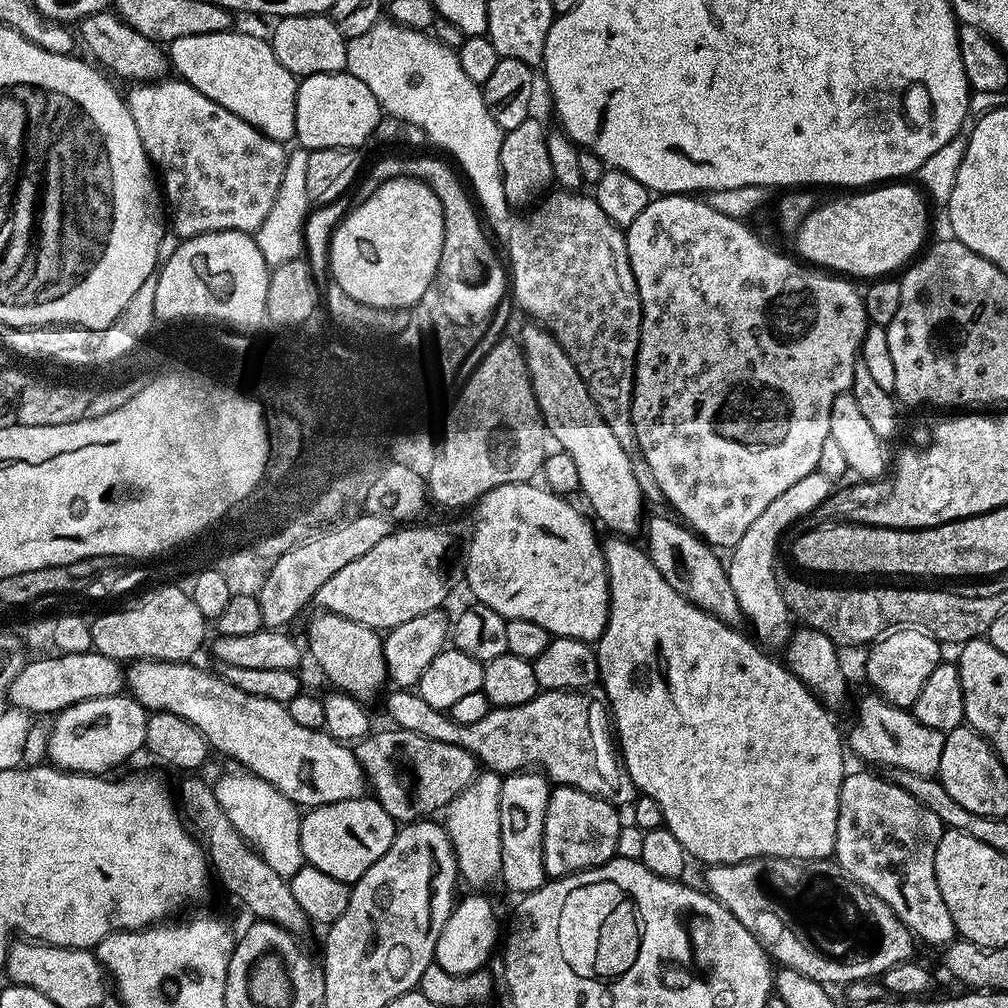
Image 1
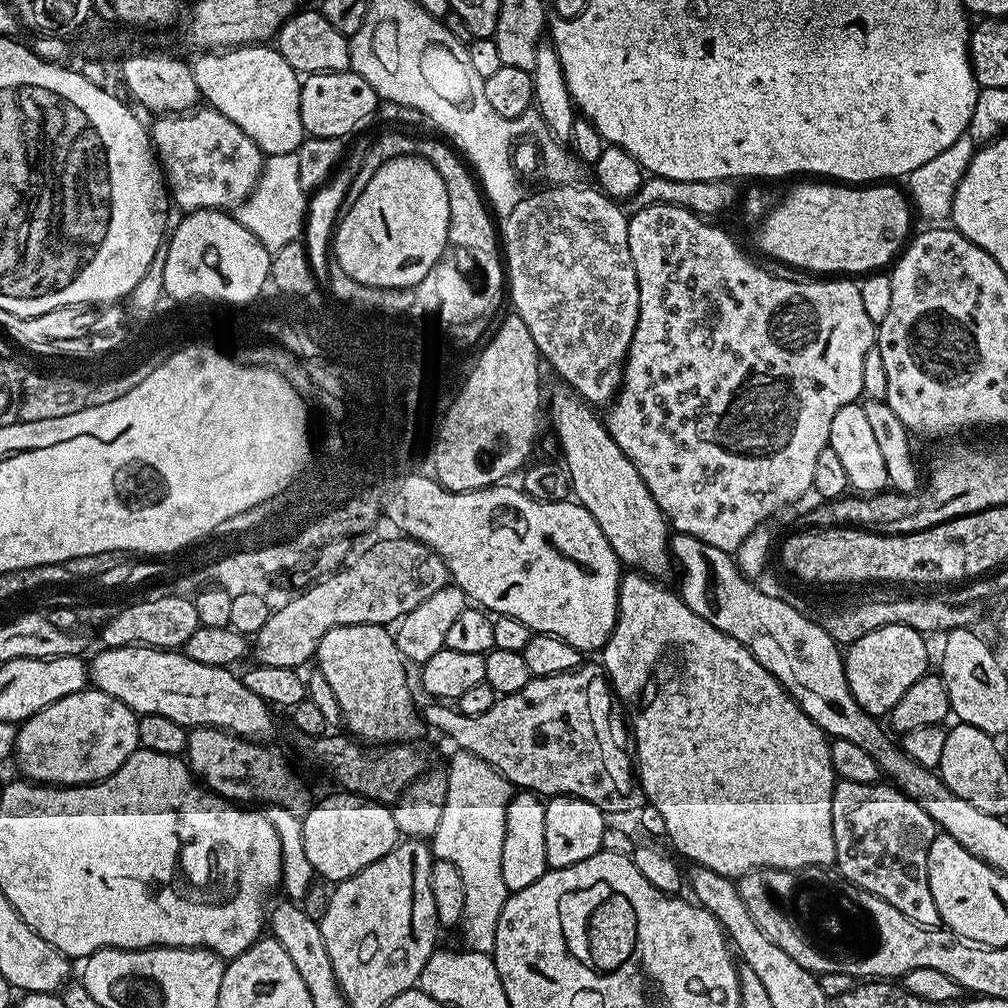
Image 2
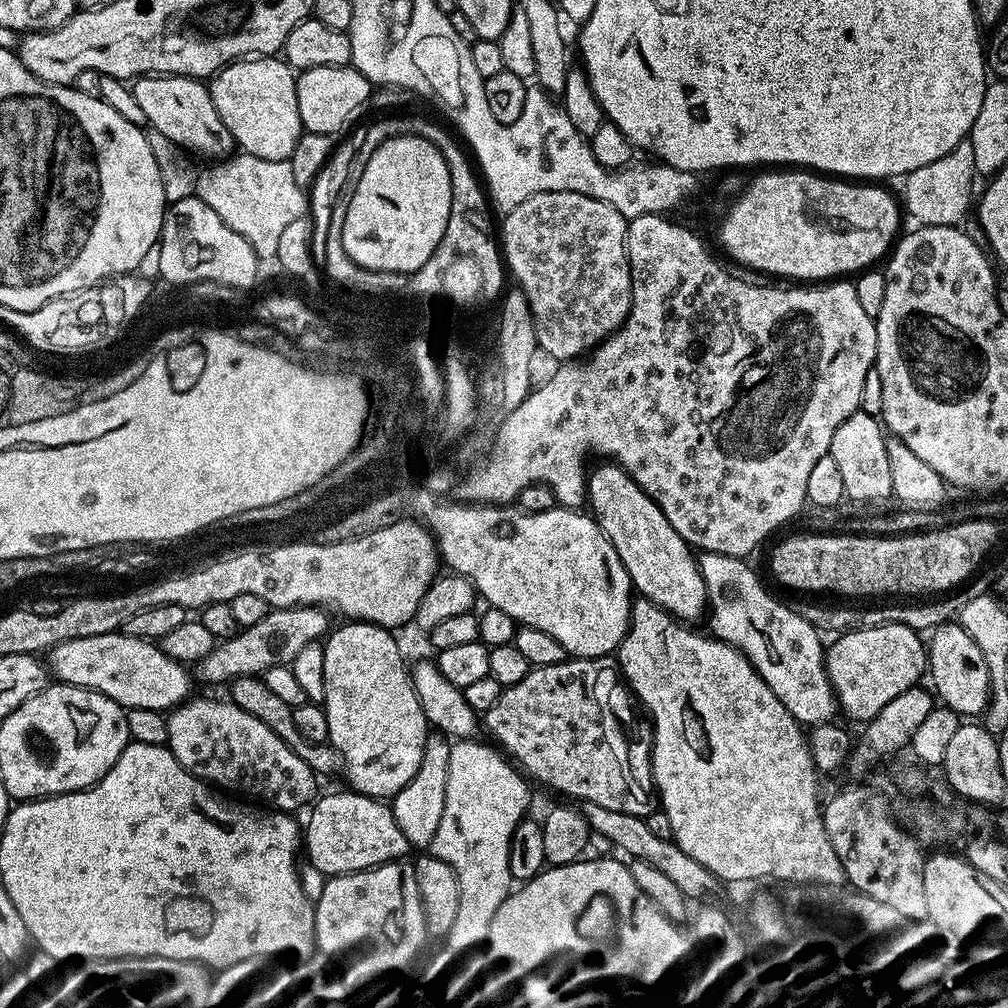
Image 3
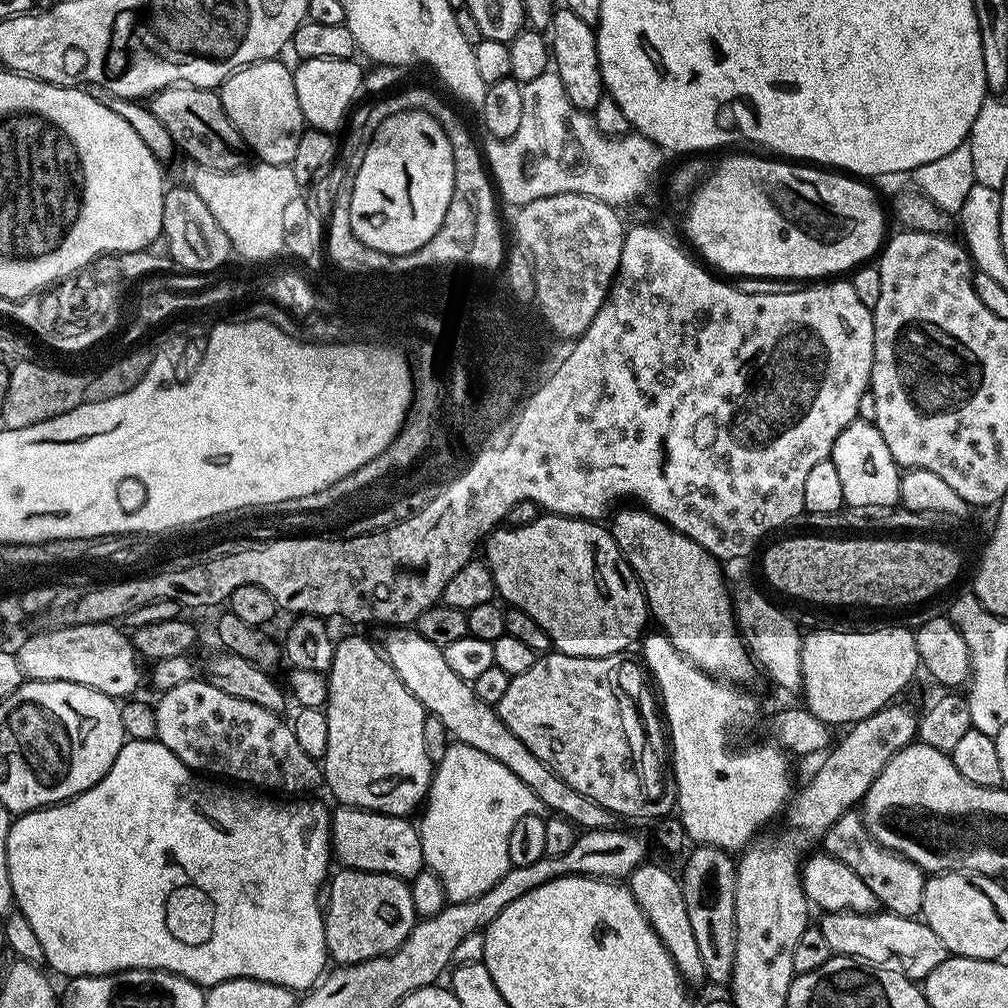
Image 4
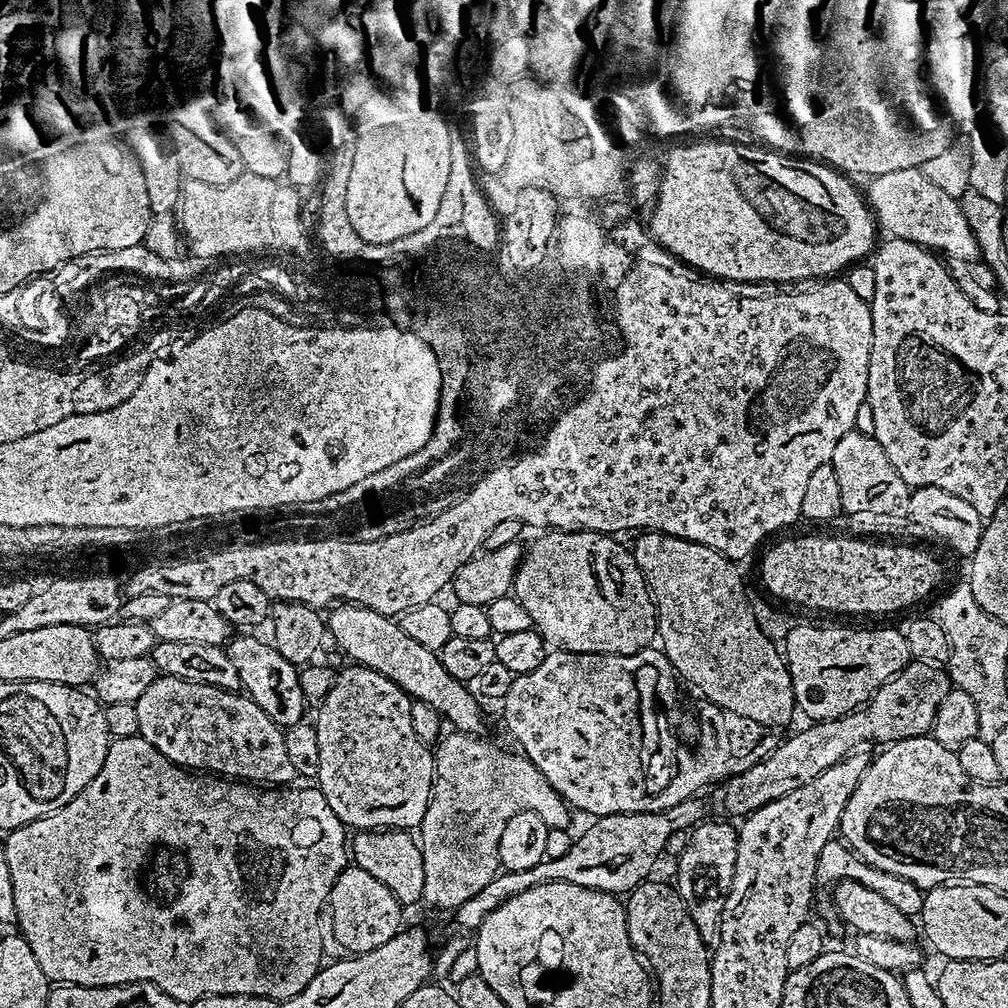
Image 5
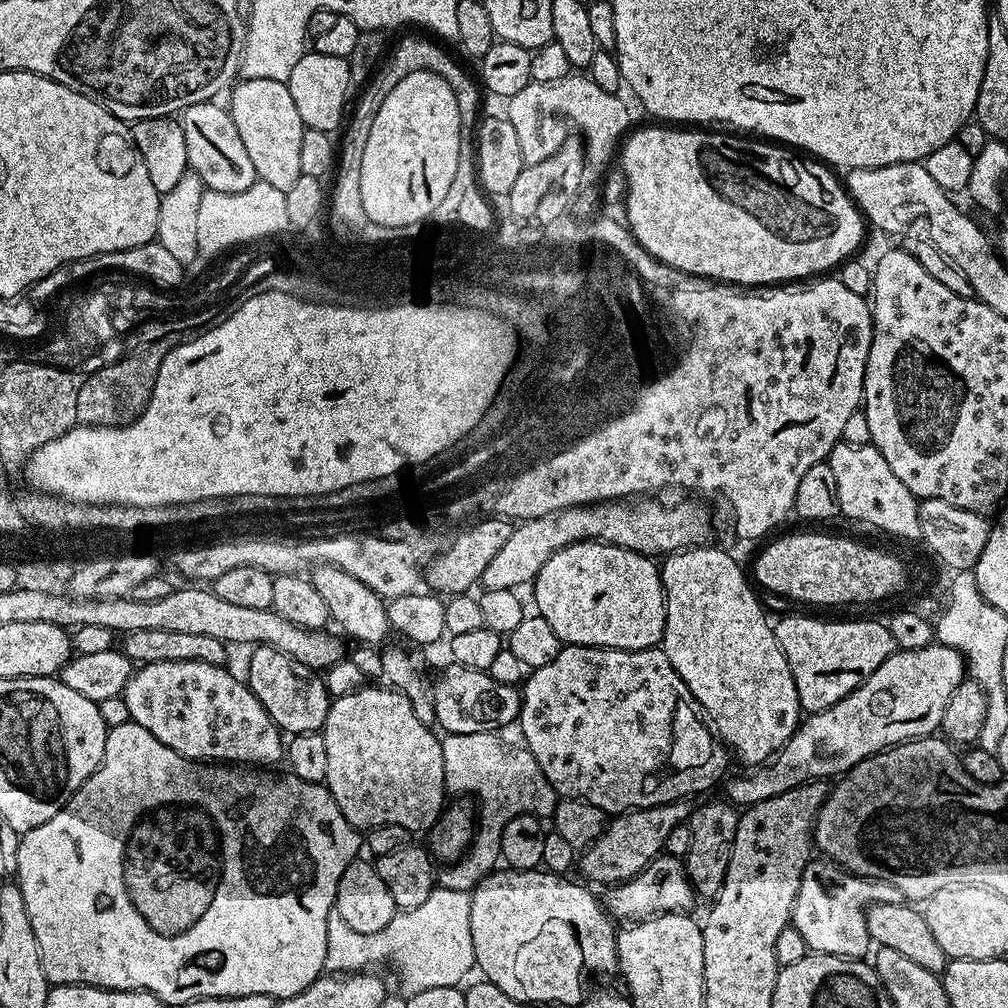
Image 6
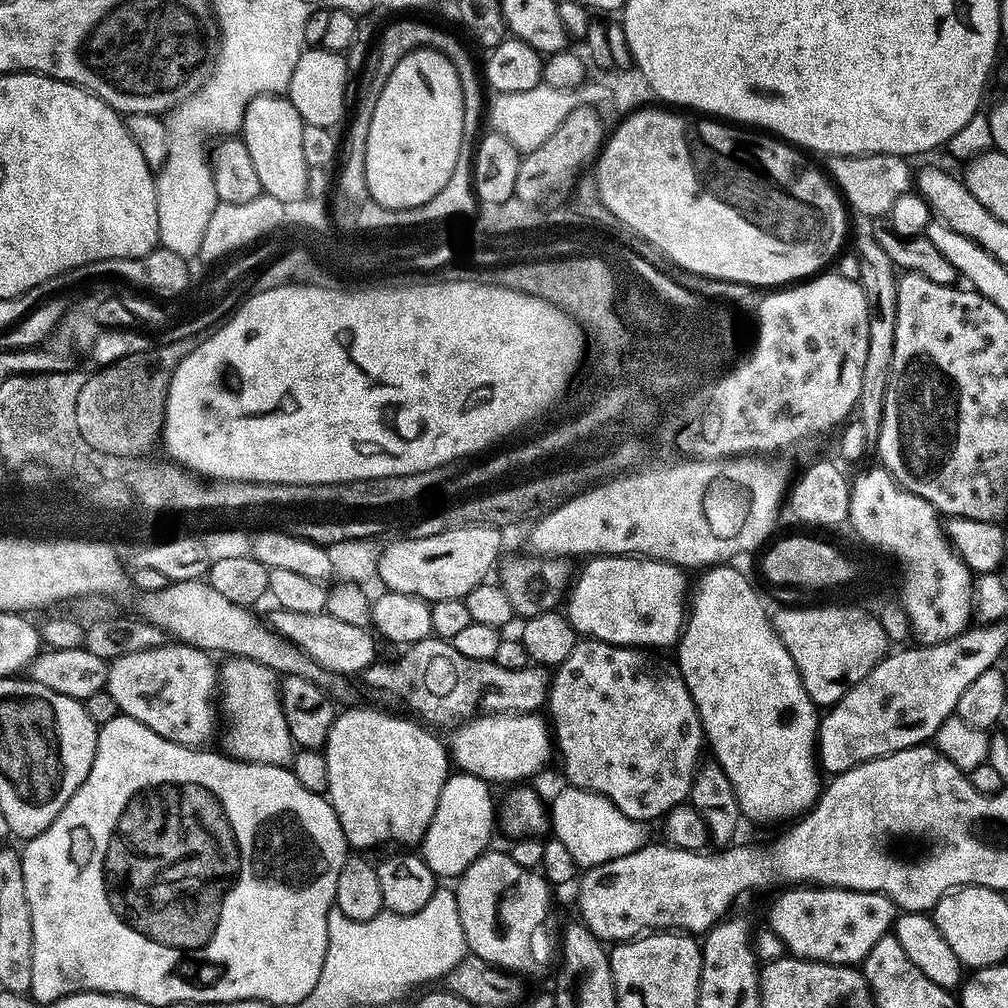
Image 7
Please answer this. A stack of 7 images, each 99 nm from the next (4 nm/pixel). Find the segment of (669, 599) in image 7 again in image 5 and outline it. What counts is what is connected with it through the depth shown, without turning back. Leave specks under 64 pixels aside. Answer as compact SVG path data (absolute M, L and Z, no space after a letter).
M548 530L533 542L523 553L520 566L516 569L514 577L514 595L526 606L530 618L537 632L548 641L553 649L566 652L605 652L615 656L629 656L635 652L641 652L649 647L657 639L658 629L656 626L656 606L652 603L652 594L648 591L648 583L644 581L644 575L636 559L627 547L619 544L619 539L602 532L561 532L559 530Z

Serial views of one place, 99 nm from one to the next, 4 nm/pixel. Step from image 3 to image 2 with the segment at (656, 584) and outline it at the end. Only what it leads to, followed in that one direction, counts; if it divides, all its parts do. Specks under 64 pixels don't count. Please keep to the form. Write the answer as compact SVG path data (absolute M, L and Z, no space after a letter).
M559 386L552 392L552 424L556 427L556 436L560 439L562 463L572 476L572 490L575 499L598 522L602 534L610 542L621 565L632 570L639 570L645 576L664 578L670 565L670 525L654 502L650 490L642 482L638 470L634 470L634 462L622 454L618 442L608 432L607 423L595 416L593 409L567 387Z

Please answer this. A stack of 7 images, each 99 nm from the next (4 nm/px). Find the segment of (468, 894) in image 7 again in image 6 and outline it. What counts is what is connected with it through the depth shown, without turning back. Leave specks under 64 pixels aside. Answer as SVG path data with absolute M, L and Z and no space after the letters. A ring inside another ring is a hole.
M493 870L488 873L487 876L484 877L483 880L480 881L479 884L476 885L475 888L472 889L470 895L472 897L472 901L470 902L470 938L474 938L474 954L476 955L475 967L477 969L481 968L483 979L489 980L494 986L498 986L498 990L503 990L505 994L510 994L510 998L514 998L519 1002L522 1006L528 1006L528 1004L576 1004L579 1005L582 1000L582 995L580 996L580 975L584 972L584 964L589 968L592 972L616 972L618 965L620 963L620 959L618 958L618 954L616 953L616 934L618 931L617 925L614 923L613 917L609 915L606 911L603 903L598 899L596 900L596 896L591 892L593 889L591 887L585 886L583 883L575 884L574 881L568 880L572 878L565 878L563 875L557 874L555 872L549 872L547 870L503 870L504 872L500 872L501 870ZM547 924L552 924L552 944L528 944L532 939L535 938L536 935L539 934L540 931L543 930Z

